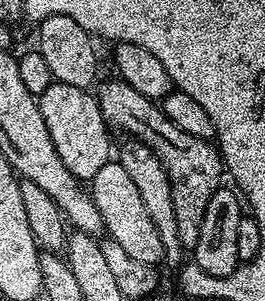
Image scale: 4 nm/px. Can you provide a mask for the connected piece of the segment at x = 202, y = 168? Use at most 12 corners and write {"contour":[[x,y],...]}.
{"contour":[[123,79],[96,87],[111,128],[154,150],[183,248],[224,179],[211,140],[172,125]]}

